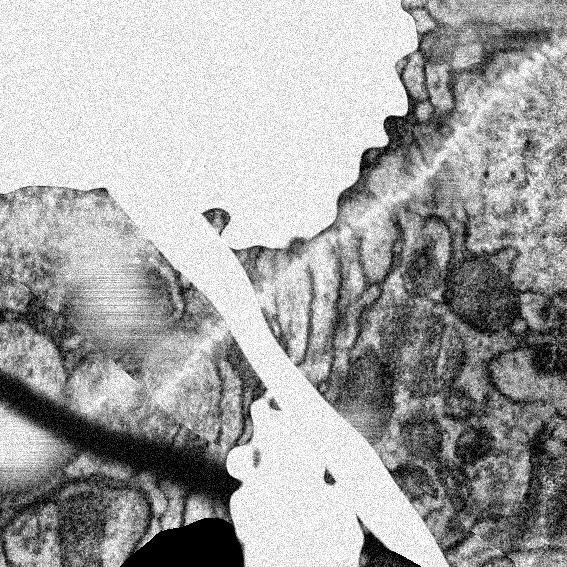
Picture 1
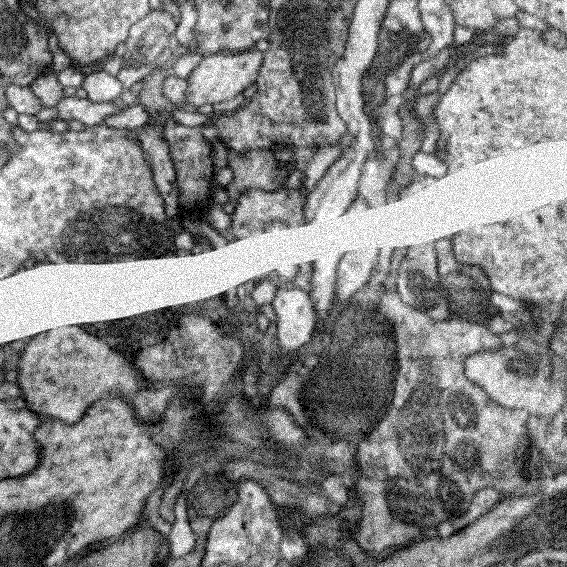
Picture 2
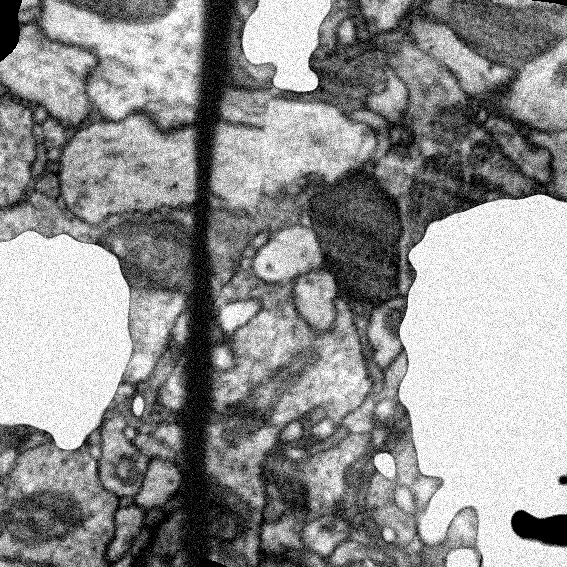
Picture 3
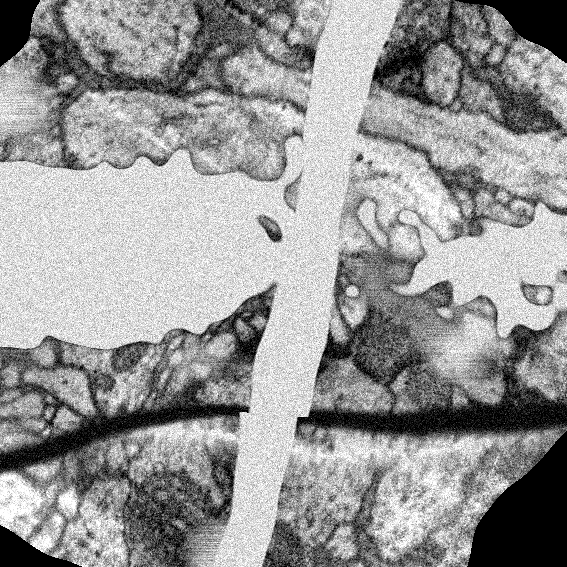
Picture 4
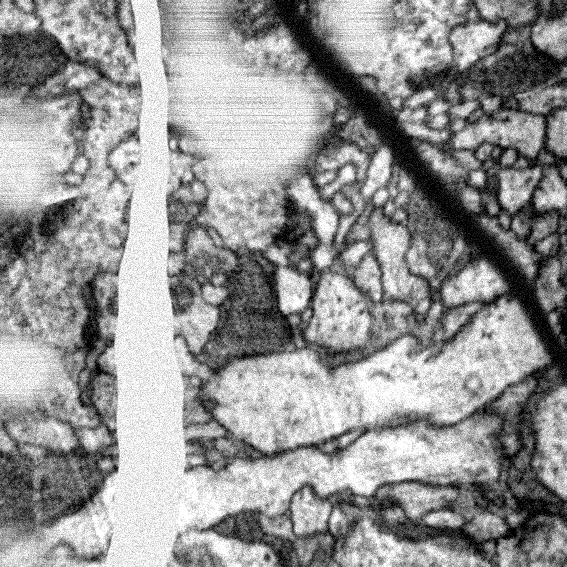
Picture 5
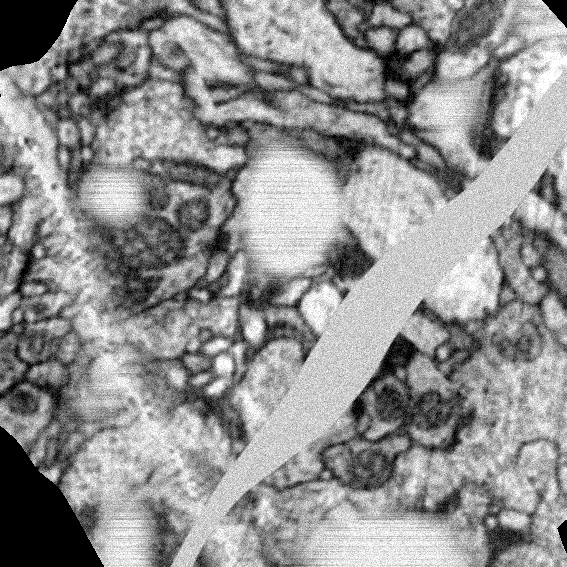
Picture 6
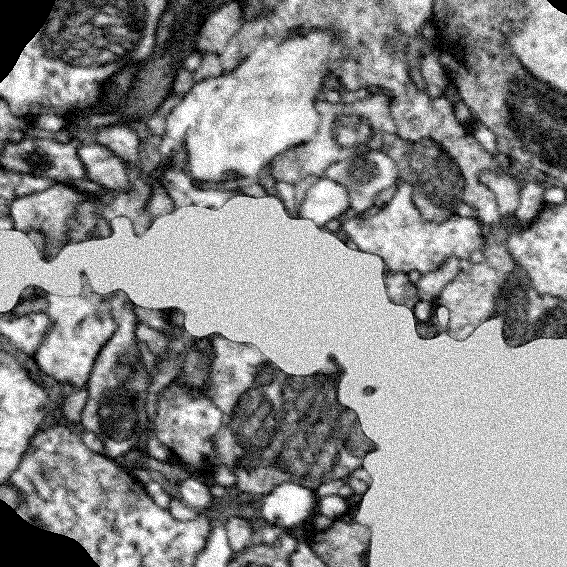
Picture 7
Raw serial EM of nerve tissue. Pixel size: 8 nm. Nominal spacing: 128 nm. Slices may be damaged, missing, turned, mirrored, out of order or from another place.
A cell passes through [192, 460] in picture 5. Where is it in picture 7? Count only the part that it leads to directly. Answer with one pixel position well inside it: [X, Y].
[182, 82]

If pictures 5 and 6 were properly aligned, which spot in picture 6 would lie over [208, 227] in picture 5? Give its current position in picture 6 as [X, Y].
[364, 430]

